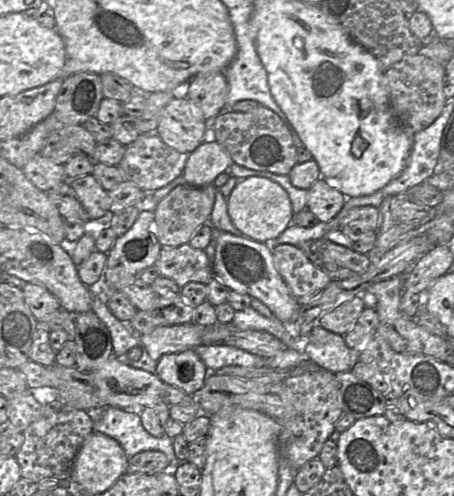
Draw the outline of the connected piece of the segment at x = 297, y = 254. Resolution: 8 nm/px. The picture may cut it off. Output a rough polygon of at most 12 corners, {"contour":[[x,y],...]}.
{"contour":[[295,245],[272,249],[299,305],[332,281]]}

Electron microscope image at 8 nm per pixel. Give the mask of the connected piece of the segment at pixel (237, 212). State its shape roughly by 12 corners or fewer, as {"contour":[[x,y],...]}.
{"contour":[[248,177],[228,197],[246,237],[268,242],[293,223],[287,191]]}

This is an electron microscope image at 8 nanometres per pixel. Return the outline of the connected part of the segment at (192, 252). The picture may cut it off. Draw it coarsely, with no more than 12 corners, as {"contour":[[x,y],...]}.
{"contour":[[162,247],[154,265],[180,288],[213,277],[206,251]]}

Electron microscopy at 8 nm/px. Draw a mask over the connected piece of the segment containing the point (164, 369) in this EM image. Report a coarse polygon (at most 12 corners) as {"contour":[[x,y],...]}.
{"contour":[[194,349],[165,354],[156,375],[196,400],[210,371]]}

